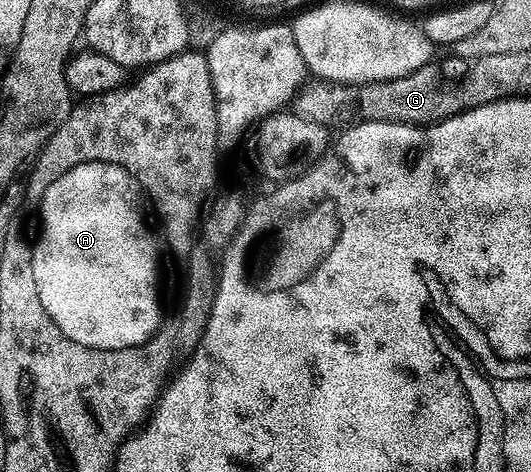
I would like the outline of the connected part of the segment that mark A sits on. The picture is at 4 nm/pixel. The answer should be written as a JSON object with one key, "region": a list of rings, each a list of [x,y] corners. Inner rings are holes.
{"region":[[[96,161],[59,175],[41,200],[41,234],[33,245],[39,303],[55,327],[83,347],[142,345],[163,324],[157,290],[161,253],[141,218],[142,197],[141,186],[127,170]]]}

